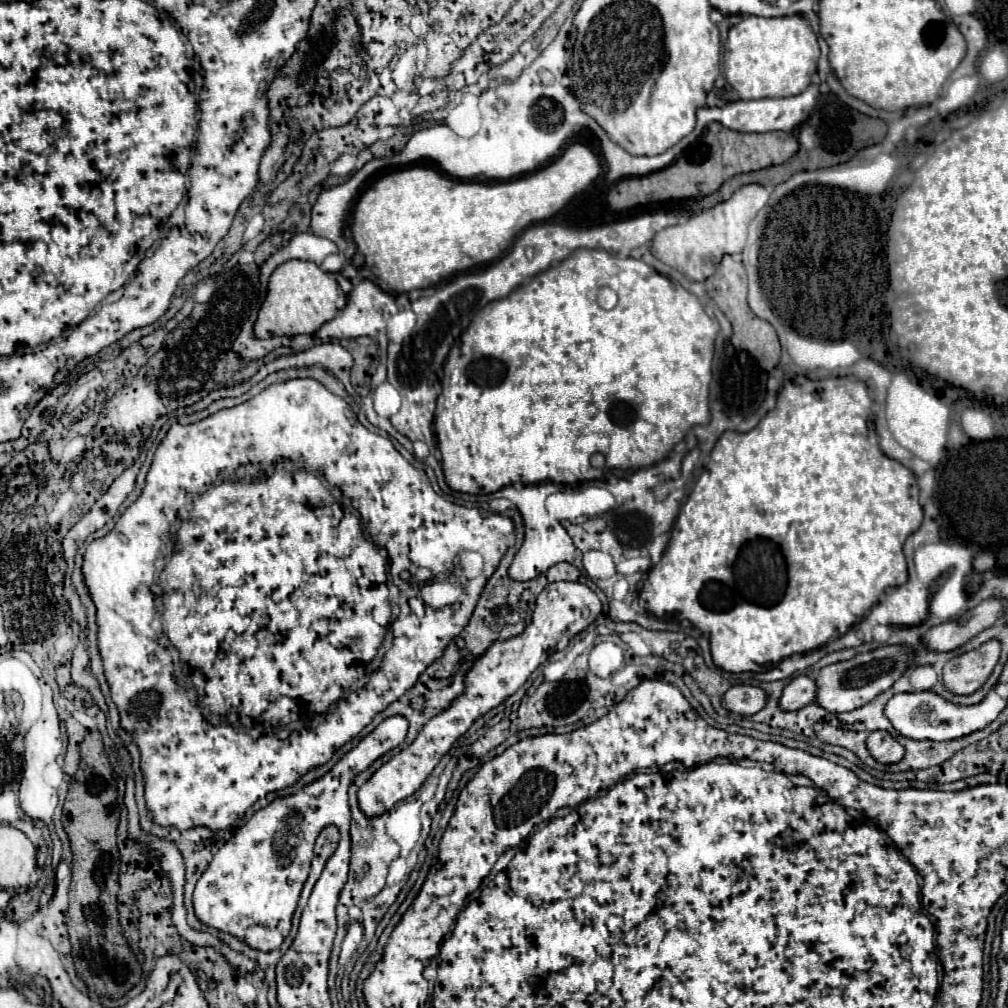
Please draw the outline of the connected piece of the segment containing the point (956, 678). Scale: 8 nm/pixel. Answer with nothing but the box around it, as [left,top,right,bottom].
[943,638,1001,694]

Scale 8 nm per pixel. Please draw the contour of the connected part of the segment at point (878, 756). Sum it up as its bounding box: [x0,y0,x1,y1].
[867,730,905,764]

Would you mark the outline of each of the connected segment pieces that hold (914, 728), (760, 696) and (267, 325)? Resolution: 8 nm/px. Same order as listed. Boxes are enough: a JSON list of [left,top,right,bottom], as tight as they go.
[[885,690,1007,740],[723,684,767,716],[253,260,339,338]]

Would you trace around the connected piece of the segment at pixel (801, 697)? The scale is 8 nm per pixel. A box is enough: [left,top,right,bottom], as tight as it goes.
[781,676,817,710]

